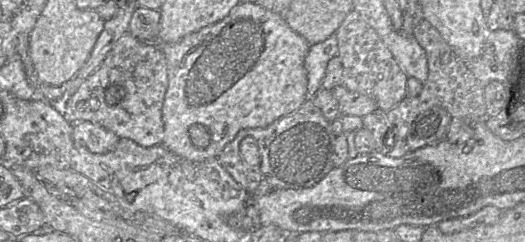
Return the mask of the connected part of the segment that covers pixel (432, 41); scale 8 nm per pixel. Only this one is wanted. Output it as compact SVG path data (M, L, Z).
M422 20L414 28L412 36L426 53L428 77L417 97L405 97L399 104L385 113L393 138L395 140L405 139L415 118L433 107L445 109L451 117L486 122L488 117L483 85L455 55L440 33L428 21Z

